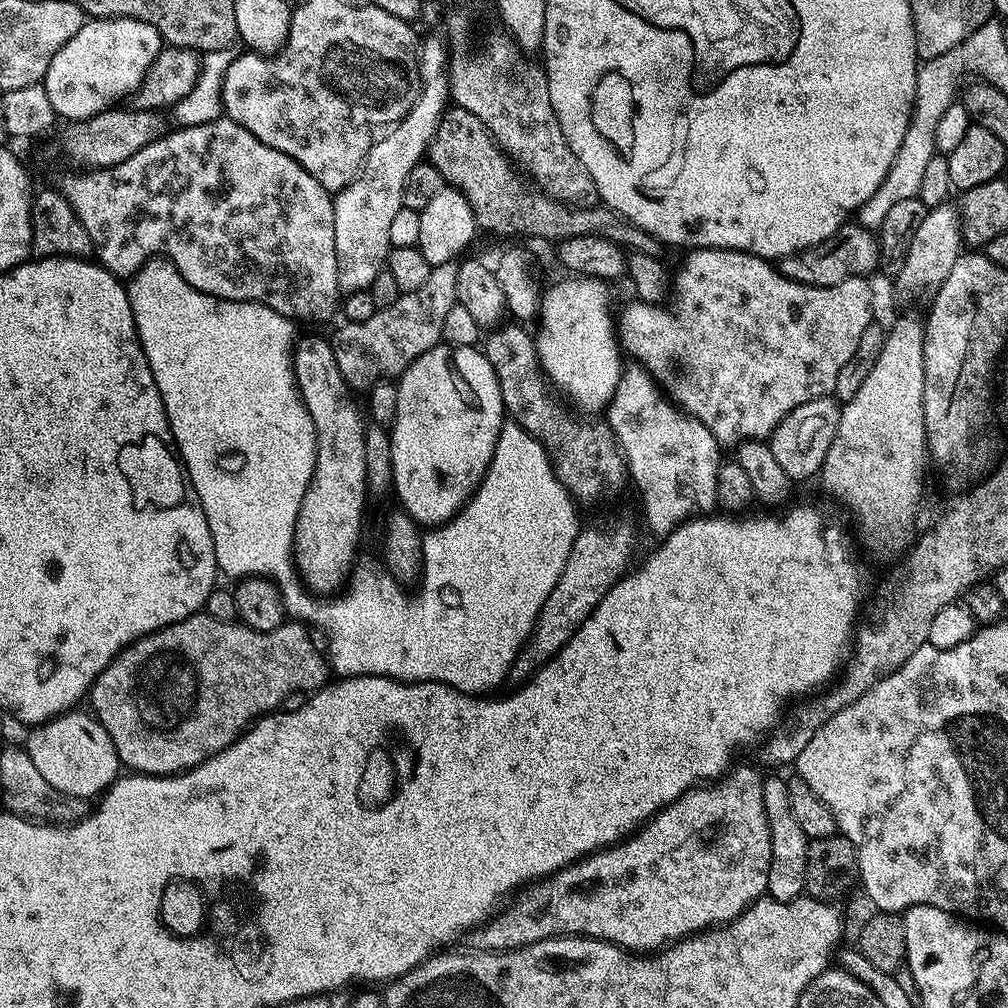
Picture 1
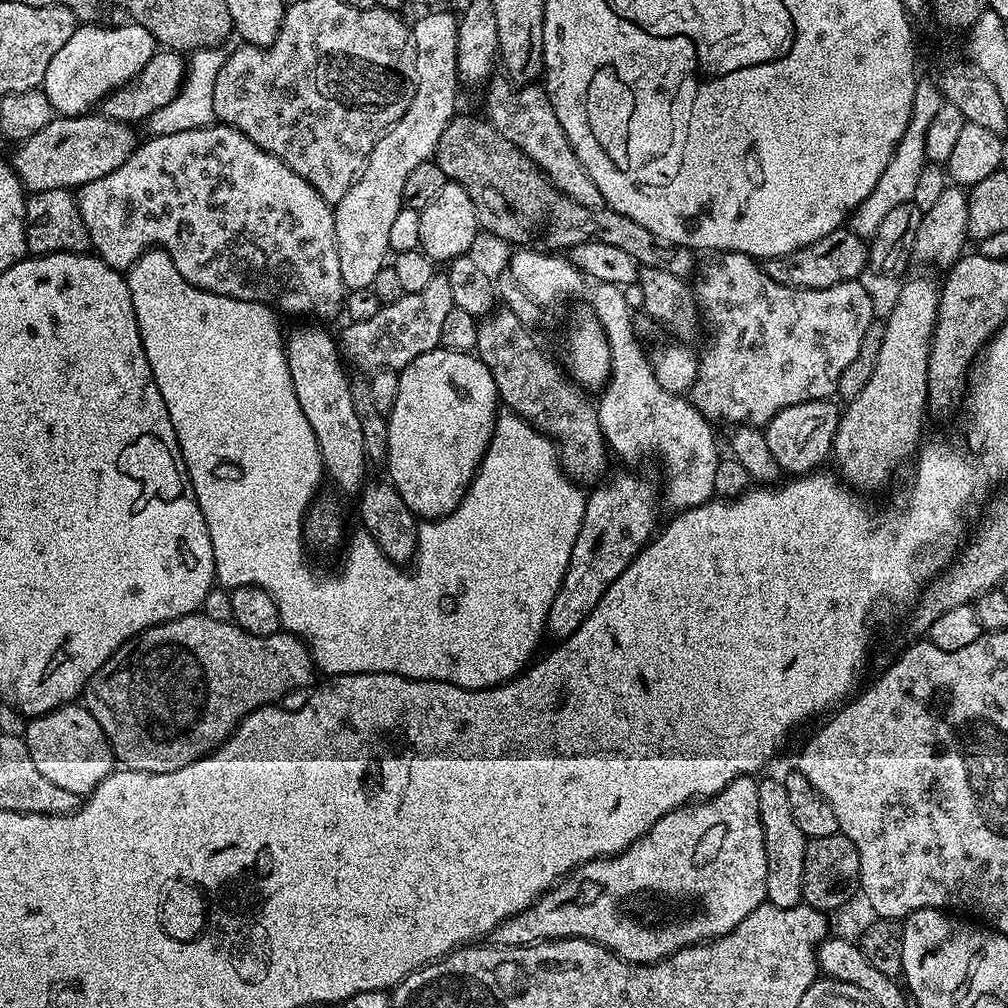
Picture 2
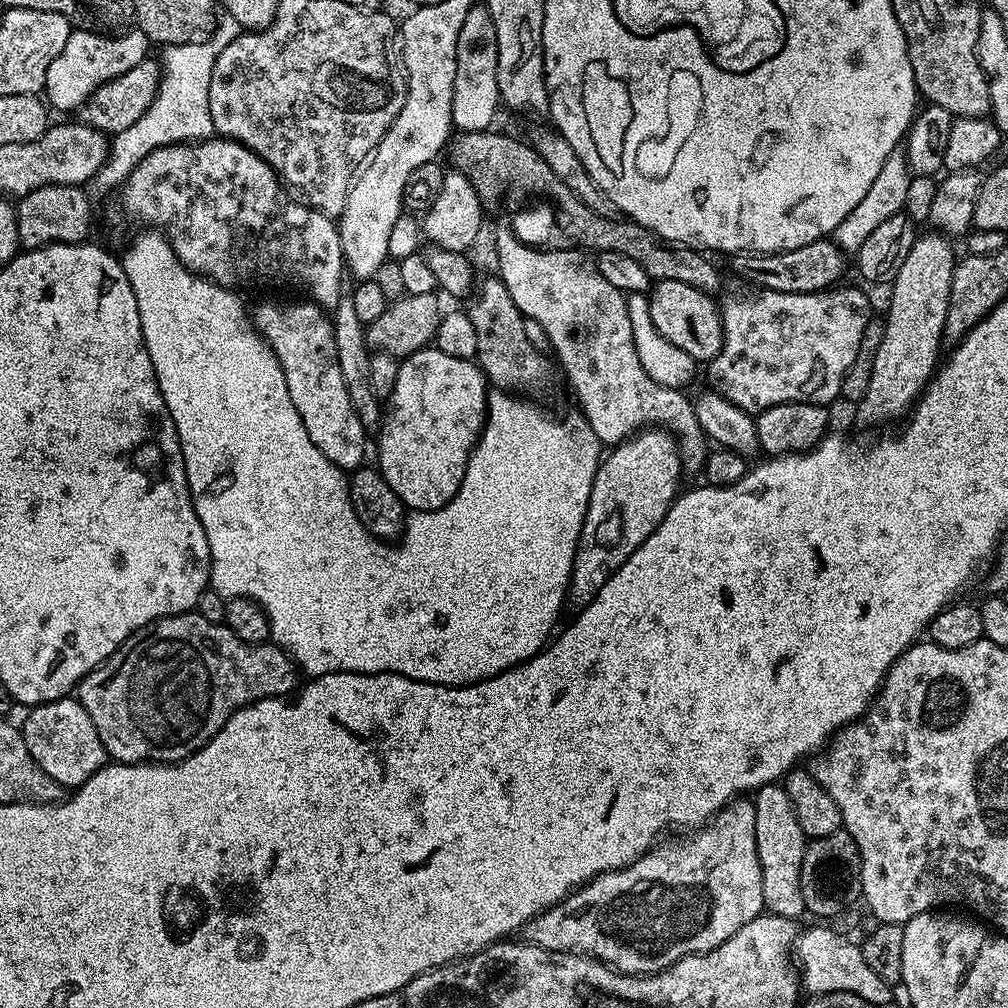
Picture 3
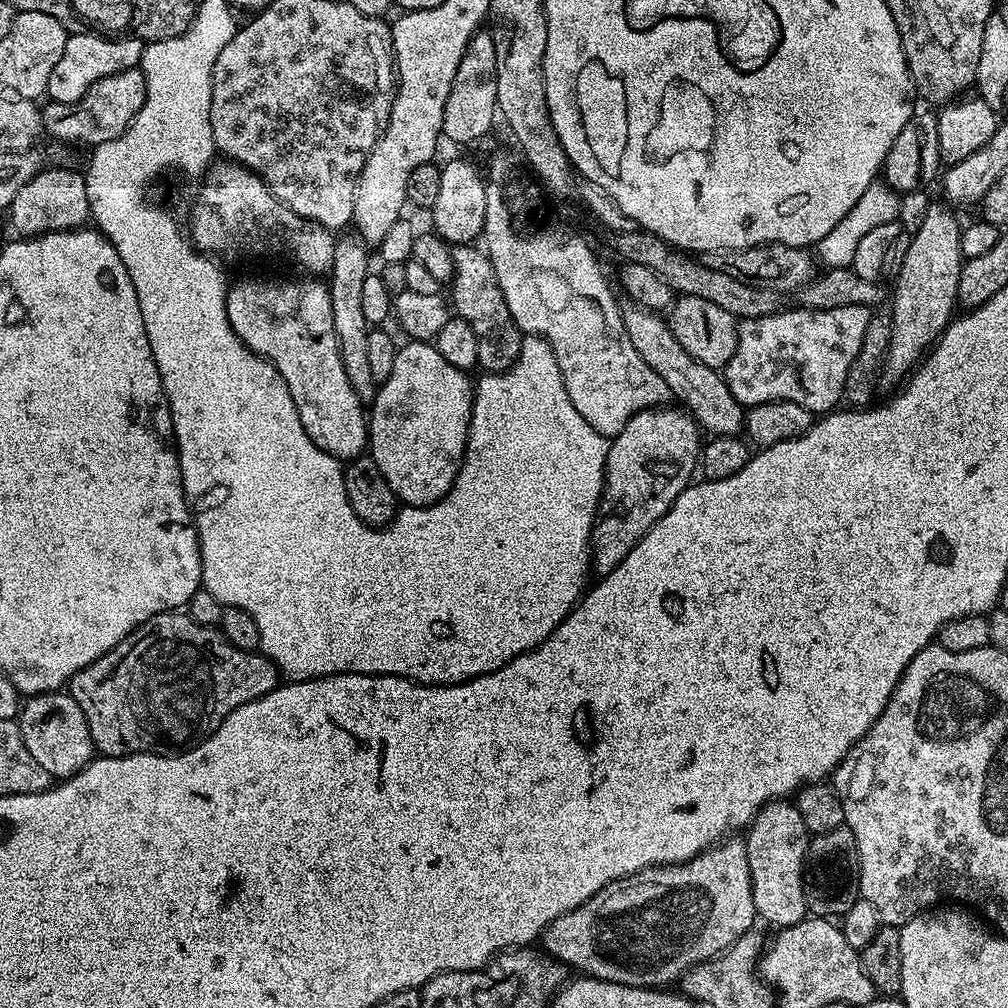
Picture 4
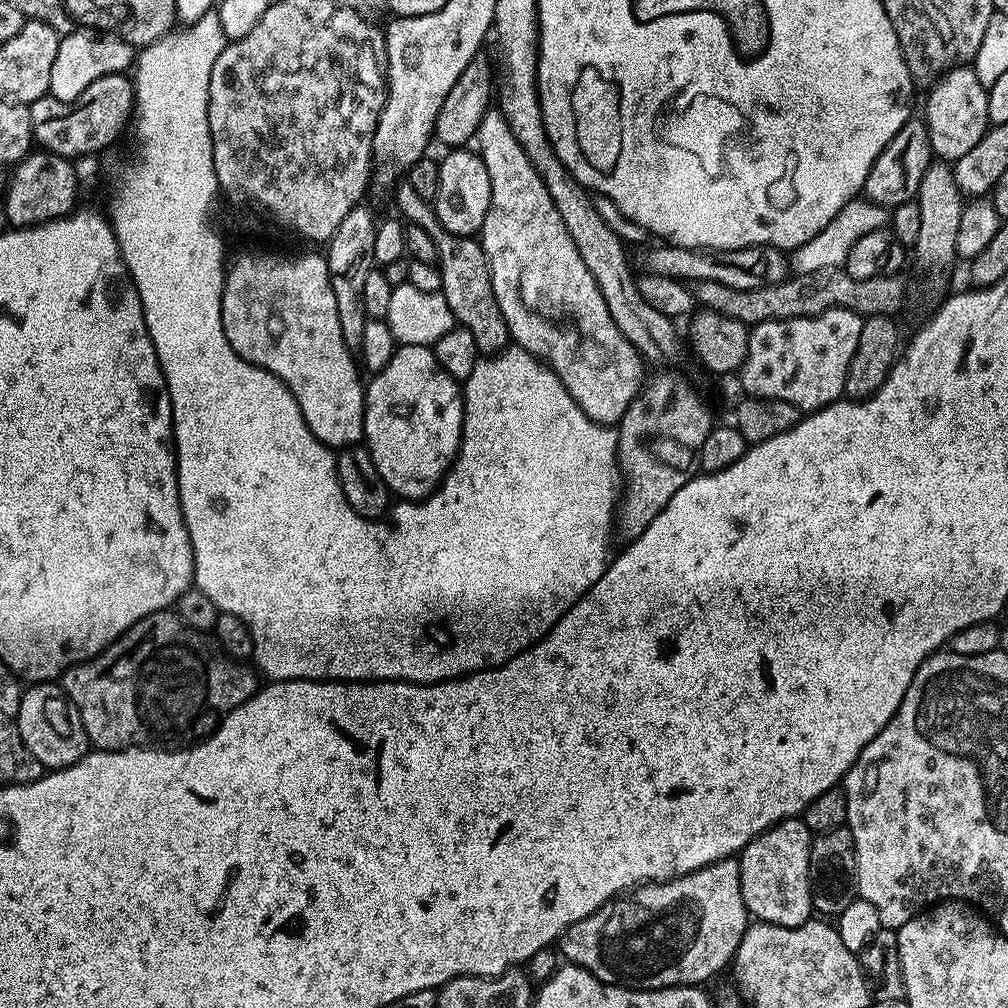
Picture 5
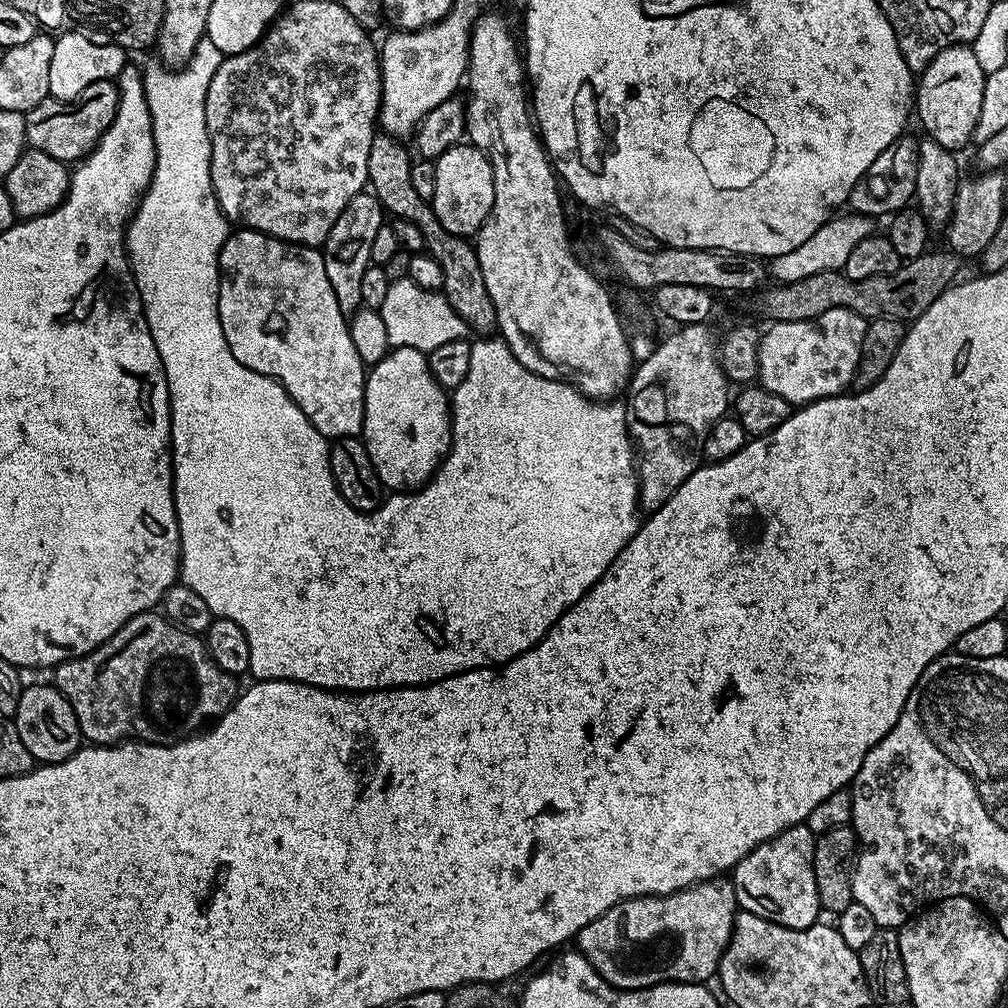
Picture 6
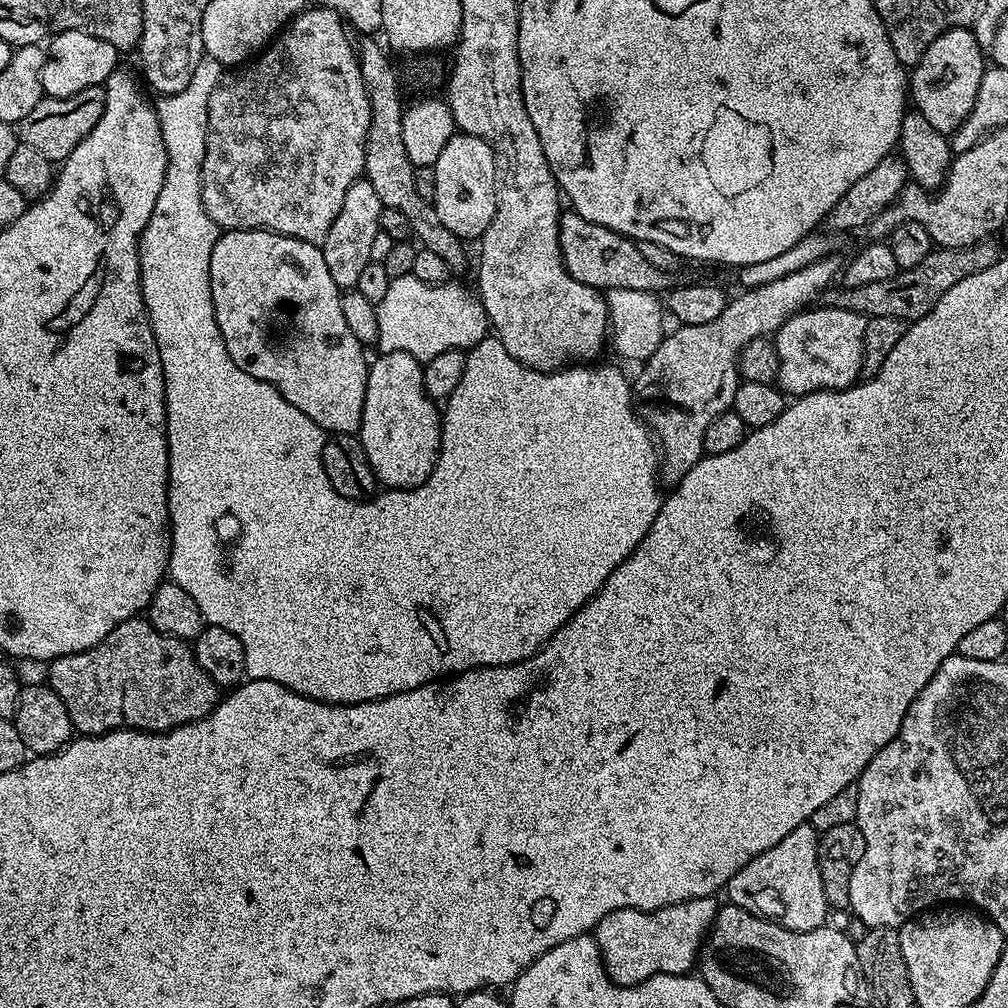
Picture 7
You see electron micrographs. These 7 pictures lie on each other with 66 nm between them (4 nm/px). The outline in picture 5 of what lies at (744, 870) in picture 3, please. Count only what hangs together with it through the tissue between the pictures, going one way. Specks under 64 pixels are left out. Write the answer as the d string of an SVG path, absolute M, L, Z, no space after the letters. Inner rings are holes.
M736 858L719 860L713 864L707 864L702 870L694 870L685 876L679 876L673 880L663 882L649 882L641 884L639 888L621 895L619 898L613 898L604 904L594 914L582 918L582 922L574 922L561 934L558 941L558 949L564 955L563 959L570 964L576 964L579 968L585 968L594 978L598 978L607 984L620 984L623 988L675 988L677 986L700 986L711 978L715 972L720 972L729 967L732 962L732 956L738 950L742 942L744 932L748 928L750 917L748 907L742 896L742 882L740 881L740 861Z

